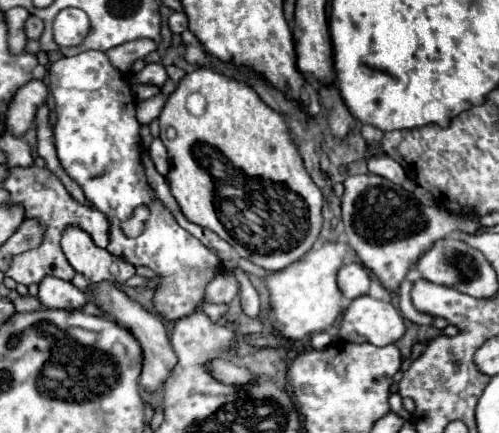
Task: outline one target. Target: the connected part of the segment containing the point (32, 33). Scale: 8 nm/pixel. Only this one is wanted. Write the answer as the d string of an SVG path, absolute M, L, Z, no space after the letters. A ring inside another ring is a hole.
M29 16L27 24L25 24L25 32L27 32L27 38L41 38L41 32L43 32L43 22L41 18L37 16Z

